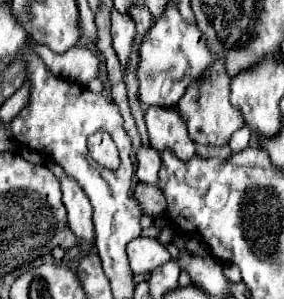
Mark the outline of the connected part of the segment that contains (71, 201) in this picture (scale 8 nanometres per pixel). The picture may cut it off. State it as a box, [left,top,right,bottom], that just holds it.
[50,162,94,250]

